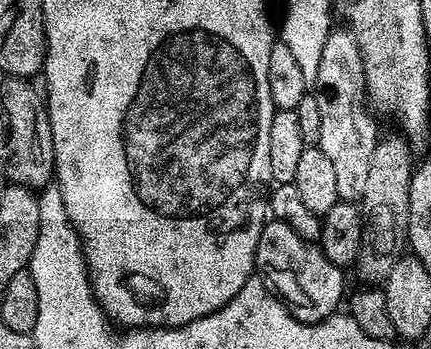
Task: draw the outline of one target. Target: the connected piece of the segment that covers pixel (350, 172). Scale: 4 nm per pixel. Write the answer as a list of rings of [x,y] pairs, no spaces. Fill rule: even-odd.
[[[347,28],[333,29],[326,42],[322,44],[322,58],[318,60],[314,93],[321,124],[318,145],[322,152],[326,152],[334,168],[338,196],[341,200],[359,199],[362,188],[366,188],[370,152],[376,146],[378,132],[375,122],[377,119],[370,113],[364,93],[364,69],[360,49]]]

